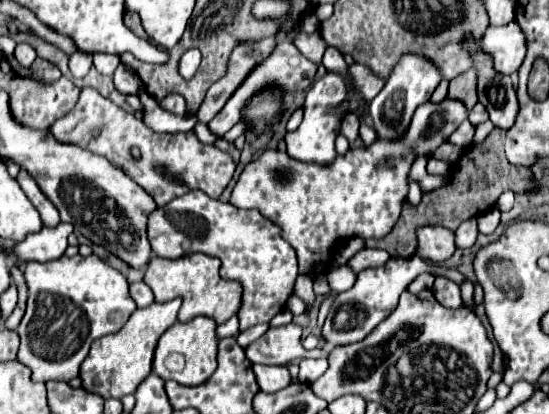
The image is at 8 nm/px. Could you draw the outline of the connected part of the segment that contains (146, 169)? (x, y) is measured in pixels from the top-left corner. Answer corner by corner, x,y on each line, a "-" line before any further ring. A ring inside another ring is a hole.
85,87
73,111
53,123
51,133
65,143
89,149
95,155
105,157
111,165
119,167
139,187
143,187
157,205
165,205
187,191
201,189
211,199
217,199
235,173
235,161
229,153
215,145
205,145
193,131
189,133
155,133
133,113
119,109
115,103
105,99
99,91
-
137,147
141,159
135,159
129,149

